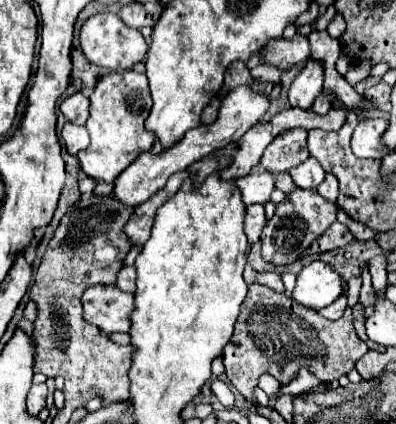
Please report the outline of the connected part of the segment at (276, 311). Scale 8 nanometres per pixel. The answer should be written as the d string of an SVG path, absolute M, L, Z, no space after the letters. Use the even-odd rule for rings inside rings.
M250 284L248 286L248 294L246 294L246 298L242 302L242 308L240 308L240 316L238 316L232 340L224 348L222 362L224 362L226 376L232 382L232 386L252 406L258 406L256 396L254 396L254 388L258 384L258 378L264 372L270 372L280 382L292 382L296 378L296 374L298 374L300 368L308 368L318 380L322 380L322 382L336 382L340 376L344 376L350 370L354 370L356 362L366 352L368 352L368 346L356 336L356 330L352 326L352 310L350 308L344 312L344 316L340 320L332 322L332 320L322 318L316 310L310 310L306 306L296 304L296 300L292 300L292 298L288 298L284 294L278 294L278 292L270 290L268 286Z

